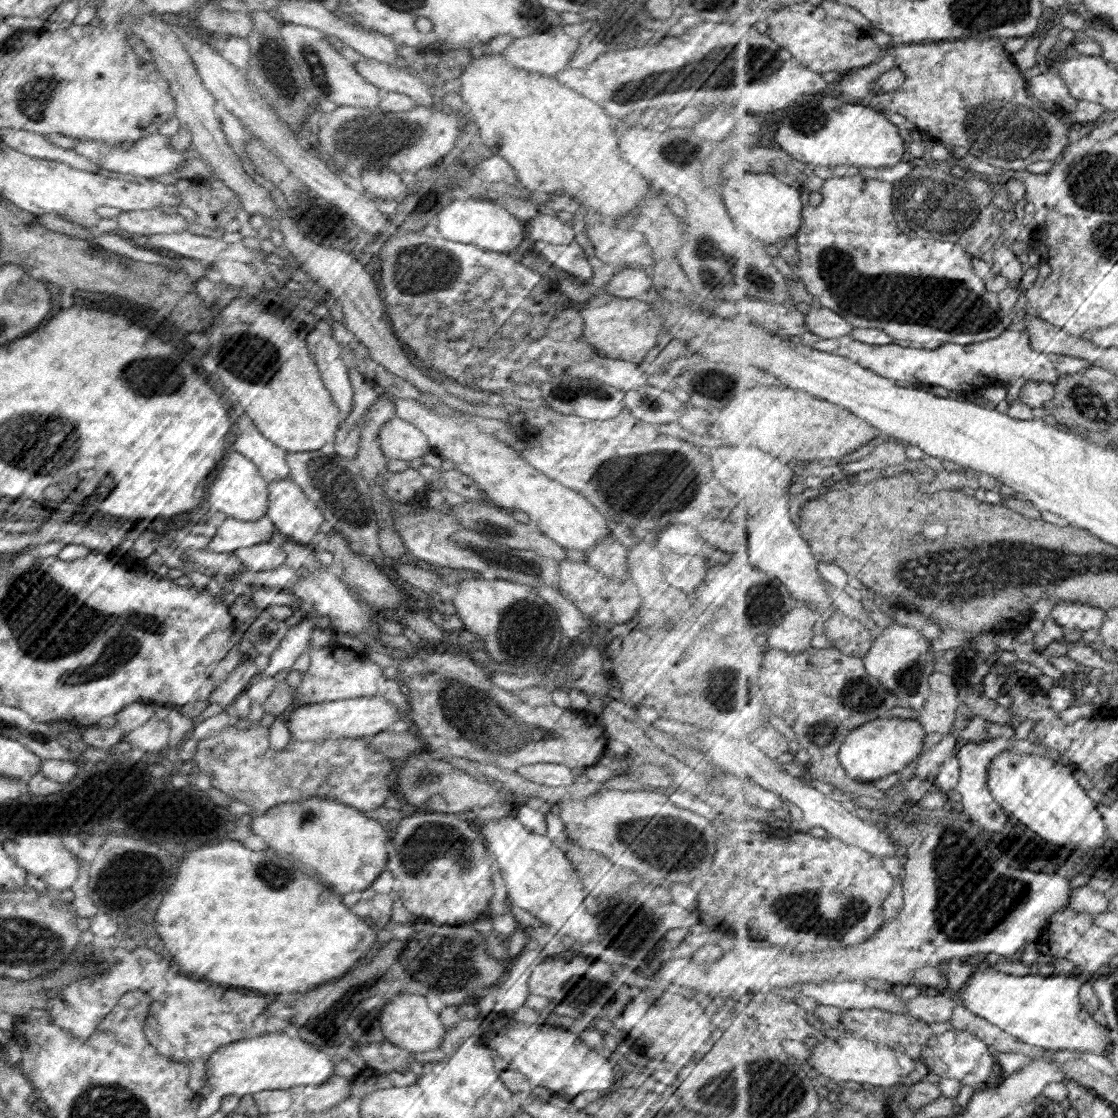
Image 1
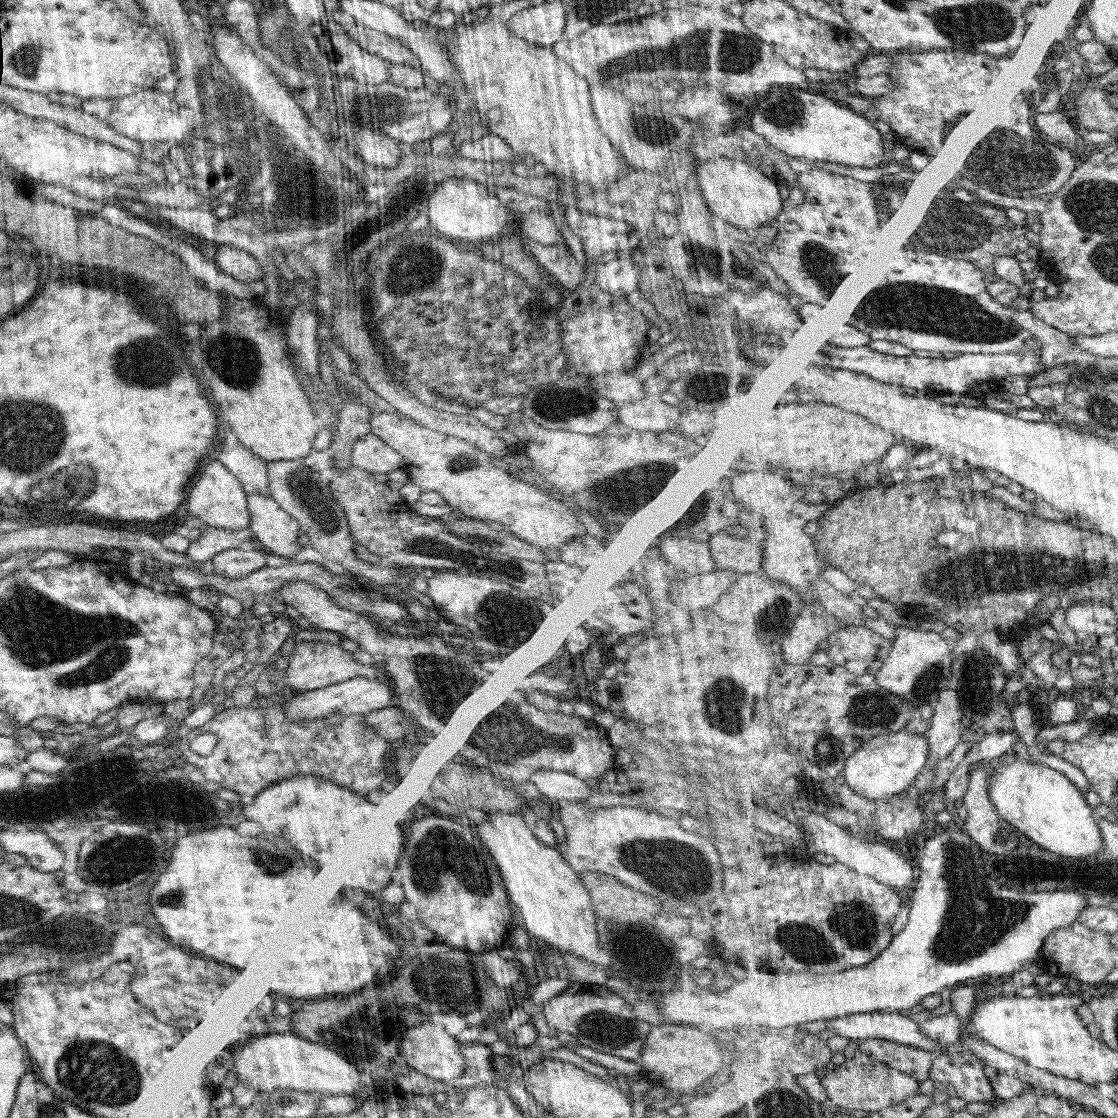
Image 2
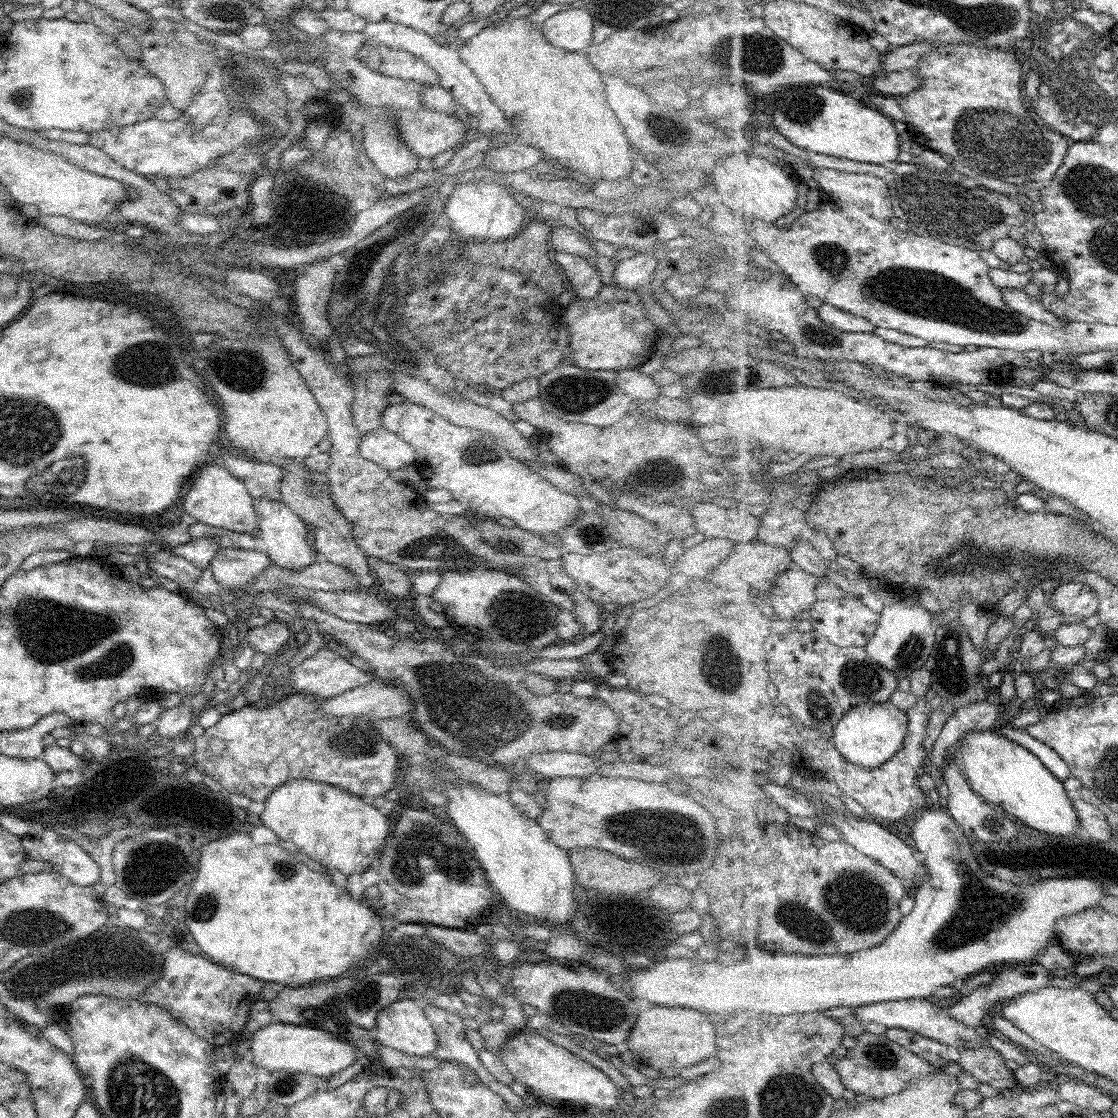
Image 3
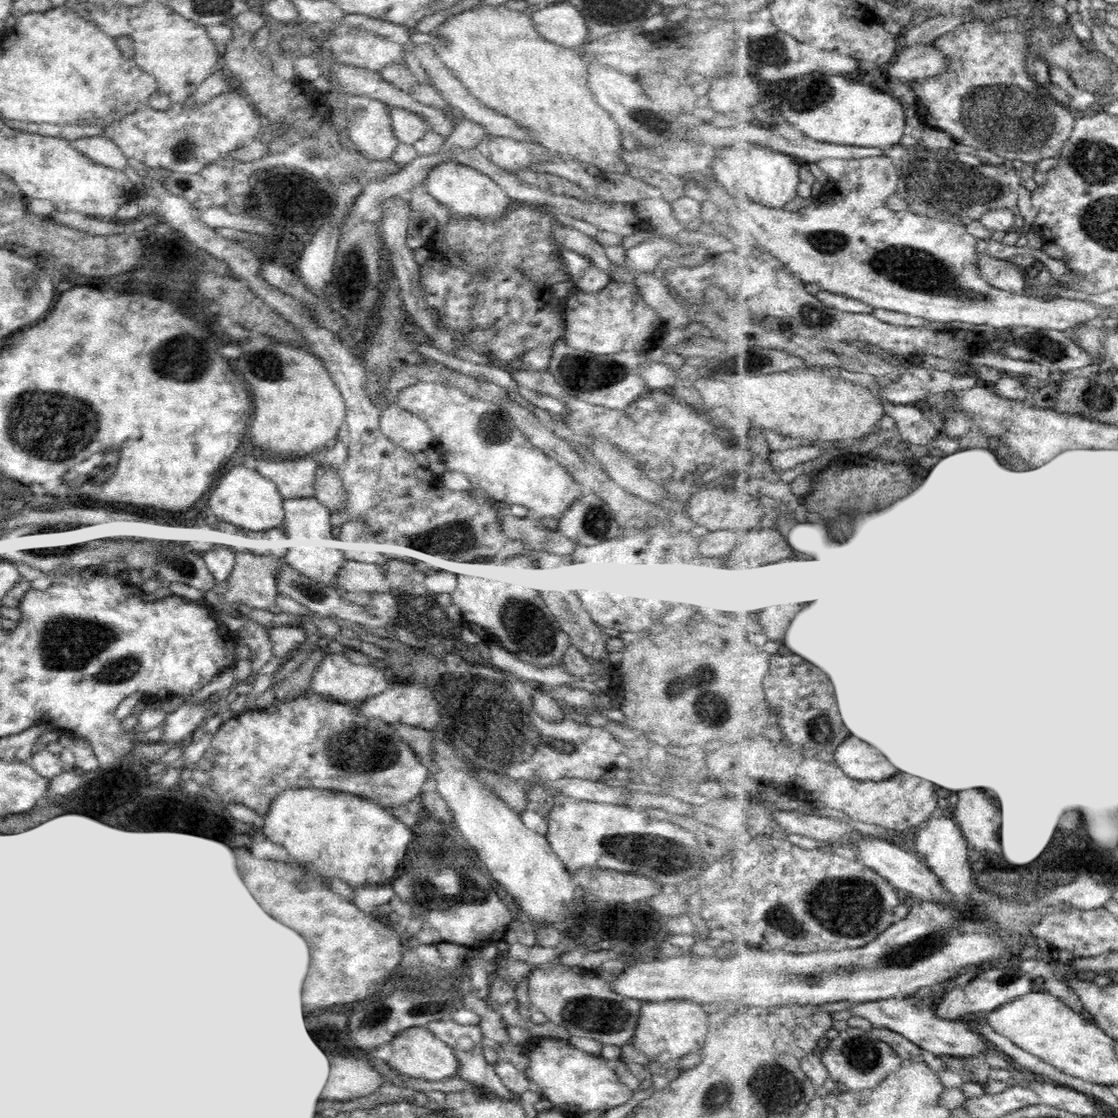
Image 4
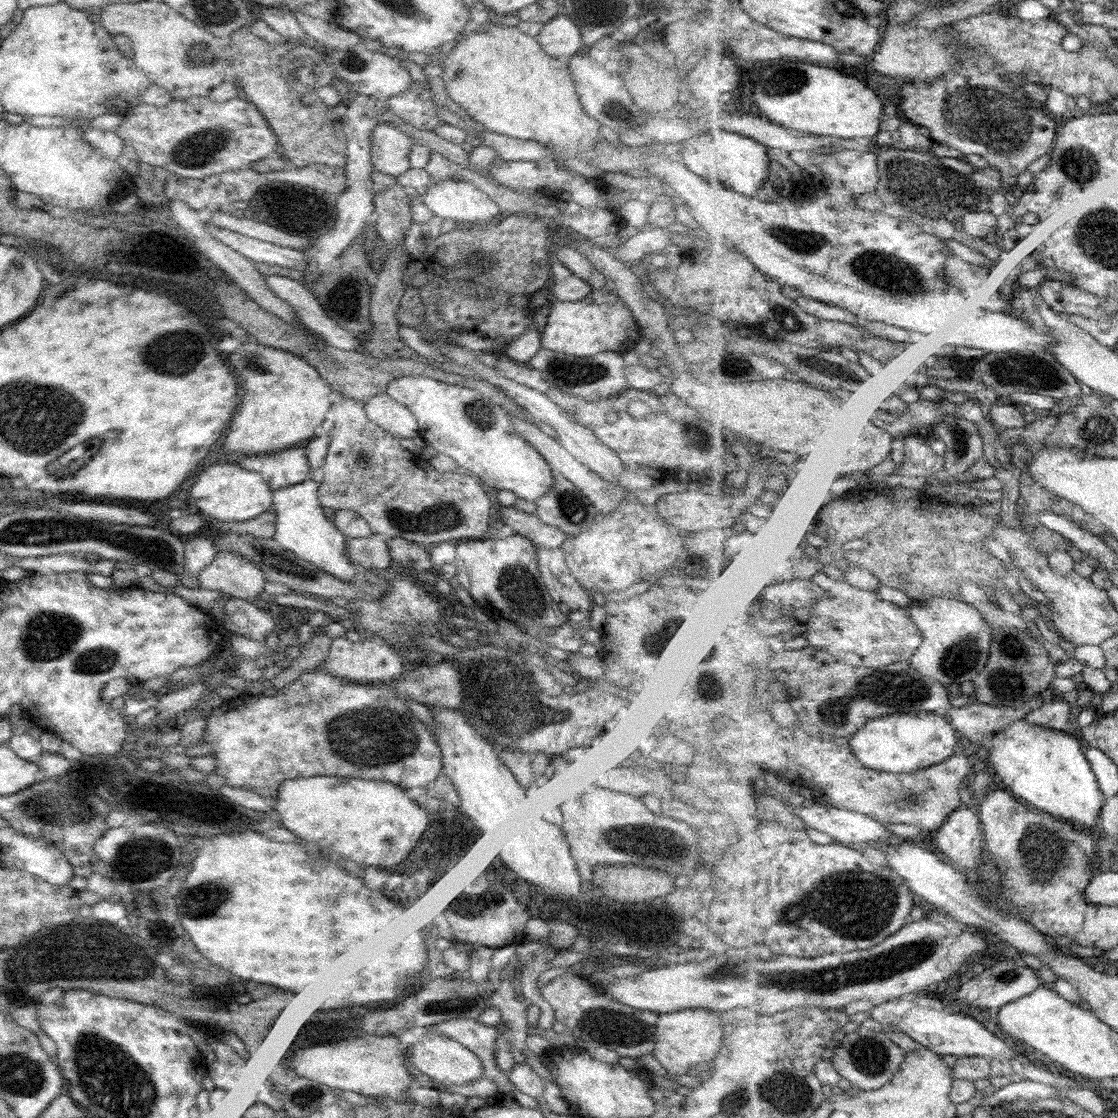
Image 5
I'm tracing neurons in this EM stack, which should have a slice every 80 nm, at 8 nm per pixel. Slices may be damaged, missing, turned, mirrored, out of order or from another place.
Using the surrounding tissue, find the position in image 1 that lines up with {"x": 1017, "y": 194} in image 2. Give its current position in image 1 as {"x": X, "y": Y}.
{"x": 1013, "y": 167}

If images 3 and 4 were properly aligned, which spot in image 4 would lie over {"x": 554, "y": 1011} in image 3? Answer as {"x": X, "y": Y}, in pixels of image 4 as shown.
{"x": 564, "y": 1017}

